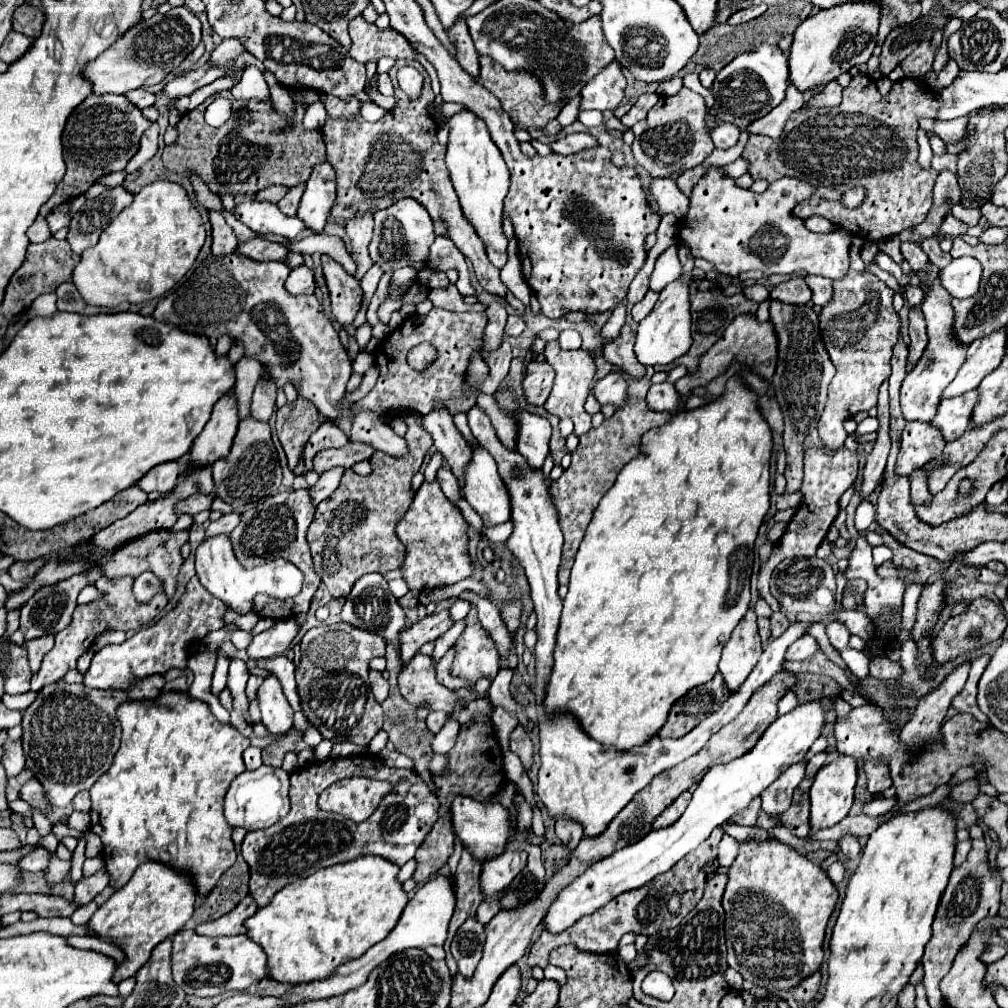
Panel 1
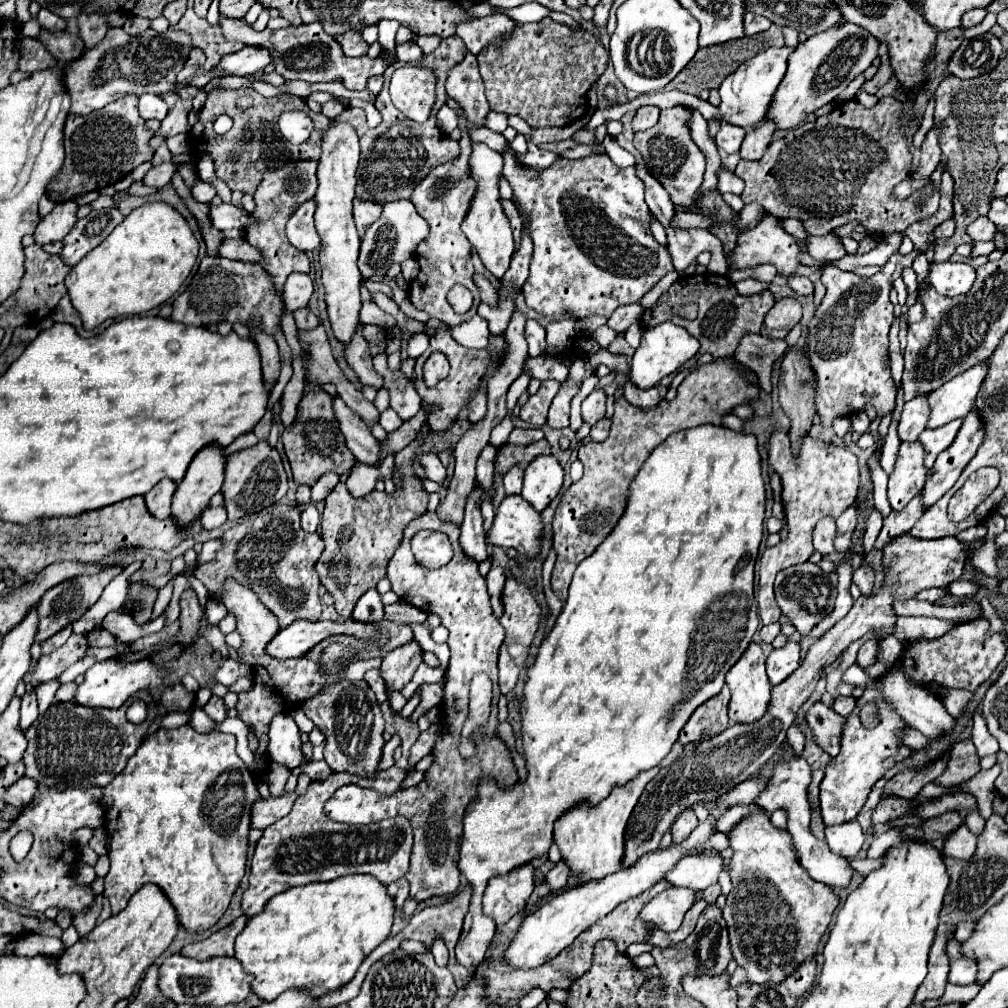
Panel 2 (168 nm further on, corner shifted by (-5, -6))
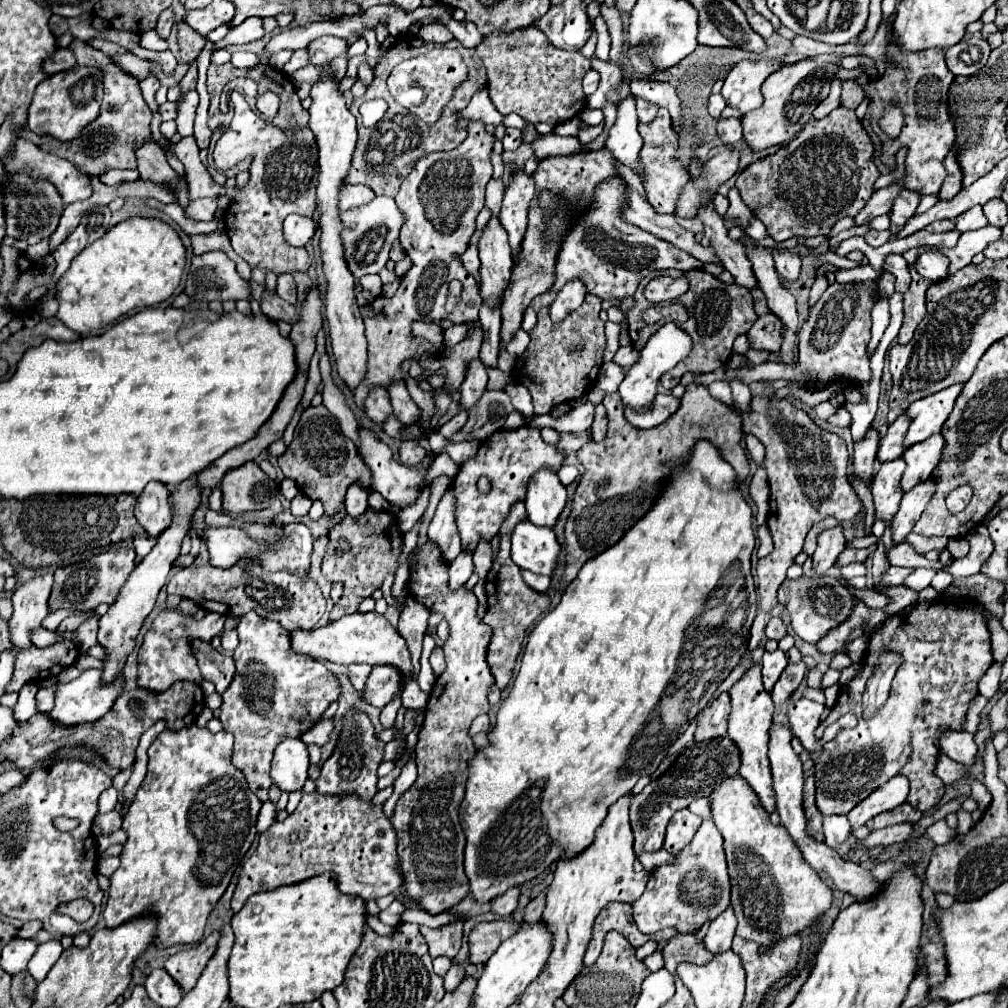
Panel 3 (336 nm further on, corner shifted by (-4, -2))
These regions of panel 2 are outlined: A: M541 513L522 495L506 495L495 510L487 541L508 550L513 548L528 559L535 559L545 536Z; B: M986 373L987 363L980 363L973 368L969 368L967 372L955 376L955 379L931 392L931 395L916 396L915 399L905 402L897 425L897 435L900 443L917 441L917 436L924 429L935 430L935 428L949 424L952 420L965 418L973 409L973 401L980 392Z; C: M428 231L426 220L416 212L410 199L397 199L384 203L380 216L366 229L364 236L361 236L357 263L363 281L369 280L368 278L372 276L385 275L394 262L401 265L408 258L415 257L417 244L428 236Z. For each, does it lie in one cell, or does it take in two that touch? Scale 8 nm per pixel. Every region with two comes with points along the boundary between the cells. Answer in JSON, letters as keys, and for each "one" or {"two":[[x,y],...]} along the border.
{"A":"one","B":{"two":[[927,395],[928,418],[924,425],[925,428]]},"C":"one"}

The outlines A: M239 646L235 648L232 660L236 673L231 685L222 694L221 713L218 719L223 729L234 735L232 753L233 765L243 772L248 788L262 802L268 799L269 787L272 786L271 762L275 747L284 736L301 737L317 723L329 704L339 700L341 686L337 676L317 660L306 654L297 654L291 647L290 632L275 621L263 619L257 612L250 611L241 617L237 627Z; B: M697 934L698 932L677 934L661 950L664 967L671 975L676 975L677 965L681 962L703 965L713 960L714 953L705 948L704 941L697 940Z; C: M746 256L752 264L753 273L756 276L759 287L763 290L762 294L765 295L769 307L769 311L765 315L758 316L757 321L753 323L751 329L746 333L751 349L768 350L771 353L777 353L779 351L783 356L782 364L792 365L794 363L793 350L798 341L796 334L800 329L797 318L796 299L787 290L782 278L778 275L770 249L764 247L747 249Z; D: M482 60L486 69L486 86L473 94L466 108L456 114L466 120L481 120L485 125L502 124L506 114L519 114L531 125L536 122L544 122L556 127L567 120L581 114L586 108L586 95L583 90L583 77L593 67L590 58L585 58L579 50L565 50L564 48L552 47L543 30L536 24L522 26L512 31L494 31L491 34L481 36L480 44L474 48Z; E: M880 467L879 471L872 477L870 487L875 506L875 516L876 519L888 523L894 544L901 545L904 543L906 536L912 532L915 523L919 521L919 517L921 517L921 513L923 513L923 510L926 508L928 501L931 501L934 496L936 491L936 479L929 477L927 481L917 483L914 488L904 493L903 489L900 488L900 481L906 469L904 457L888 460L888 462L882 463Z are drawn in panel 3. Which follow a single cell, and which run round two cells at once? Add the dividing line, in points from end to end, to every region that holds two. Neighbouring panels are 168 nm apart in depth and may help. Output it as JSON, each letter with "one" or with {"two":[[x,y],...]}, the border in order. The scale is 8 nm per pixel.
{"A":"one","B":"one","C":{"two":[[769,311],[780,320],[783,326],[783,341],[779,351]]},"D":{"two":[[486,86],[489,99],[494,107],[504,115]]},"E":{"two":[[904,493],[900,499],[898,509],[888,523]]}}

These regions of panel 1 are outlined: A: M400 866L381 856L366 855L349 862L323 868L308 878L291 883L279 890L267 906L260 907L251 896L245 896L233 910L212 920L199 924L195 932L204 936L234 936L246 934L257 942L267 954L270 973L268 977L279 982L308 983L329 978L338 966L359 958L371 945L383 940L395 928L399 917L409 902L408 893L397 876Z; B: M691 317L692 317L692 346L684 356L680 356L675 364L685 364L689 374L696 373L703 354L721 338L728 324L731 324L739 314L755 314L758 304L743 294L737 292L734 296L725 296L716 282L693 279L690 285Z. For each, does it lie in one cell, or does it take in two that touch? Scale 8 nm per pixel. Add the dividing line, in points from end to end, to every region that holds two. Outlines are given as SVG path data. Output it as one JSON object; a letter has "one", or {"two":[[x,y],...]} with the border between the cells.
{"A":{"two":[[260,907],[245,921],[246,933]]},"B":"one"}

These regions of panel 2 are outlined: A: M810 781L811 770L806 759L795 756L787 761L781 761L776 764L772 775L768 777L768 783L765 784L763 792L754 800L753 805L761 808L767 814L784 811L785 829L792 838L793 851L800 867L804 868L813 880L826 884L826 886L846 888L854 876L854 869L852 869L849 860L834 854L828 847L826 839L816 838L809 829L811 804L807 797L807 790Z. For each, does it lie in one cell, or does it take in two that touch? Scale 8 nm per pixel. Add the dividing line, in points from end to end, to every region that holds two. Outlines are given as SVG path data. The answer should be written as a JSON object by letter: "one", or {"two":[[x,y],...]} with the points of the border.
{"A":"one"}

